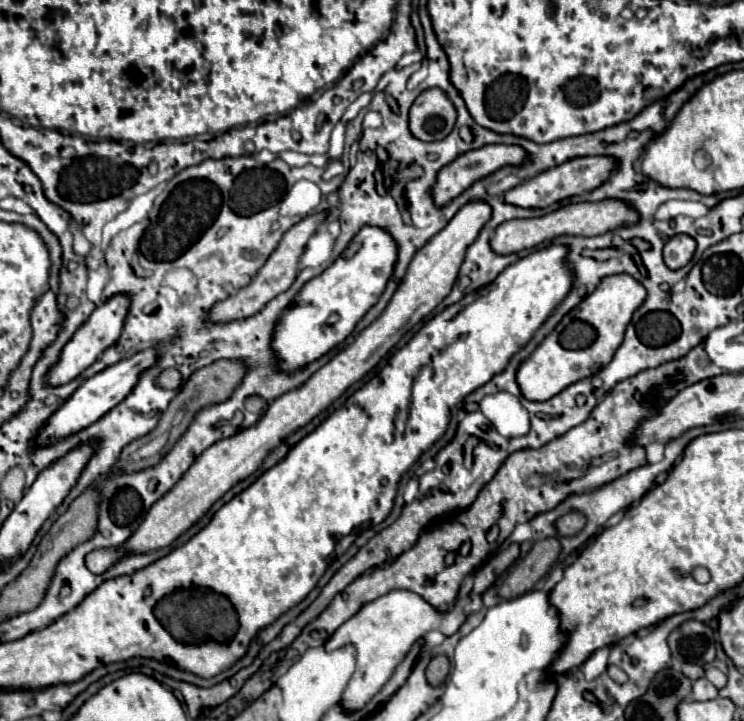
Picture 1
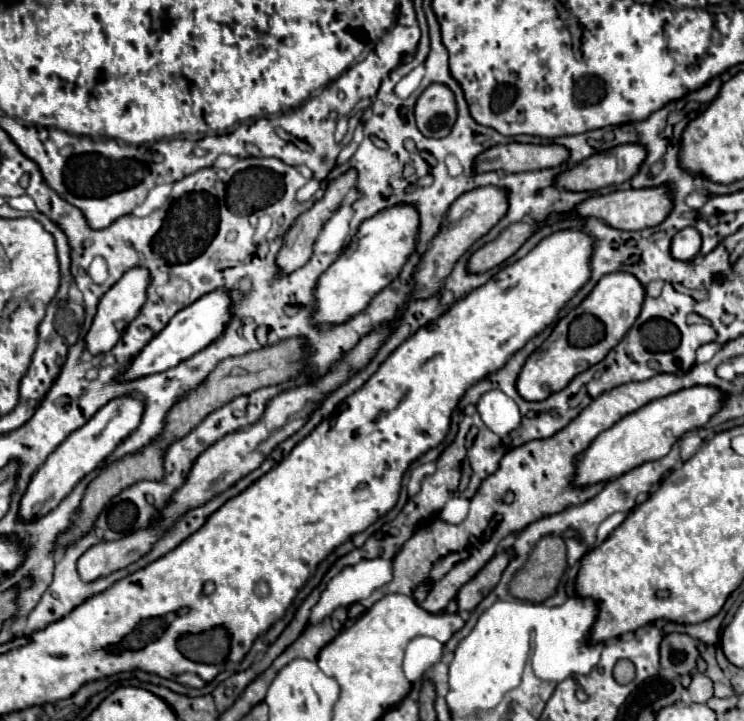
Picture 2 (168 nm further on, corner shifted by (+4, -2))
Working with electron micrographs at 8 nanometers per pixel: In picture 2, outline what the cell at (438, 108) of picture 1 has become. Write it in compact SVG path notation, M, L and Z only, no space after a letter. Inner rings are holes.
M431 84L415 104L417 128L427 138L443 138L457 120L453 92L445 84Z

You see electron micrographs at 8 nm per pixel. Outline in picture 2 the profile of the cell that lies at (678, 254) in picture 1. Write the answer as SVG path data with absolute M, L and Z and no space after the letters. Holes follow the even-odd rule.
M683 228L671 240L671 256L675 260L691 260L701 248L701 236L695 228Z

